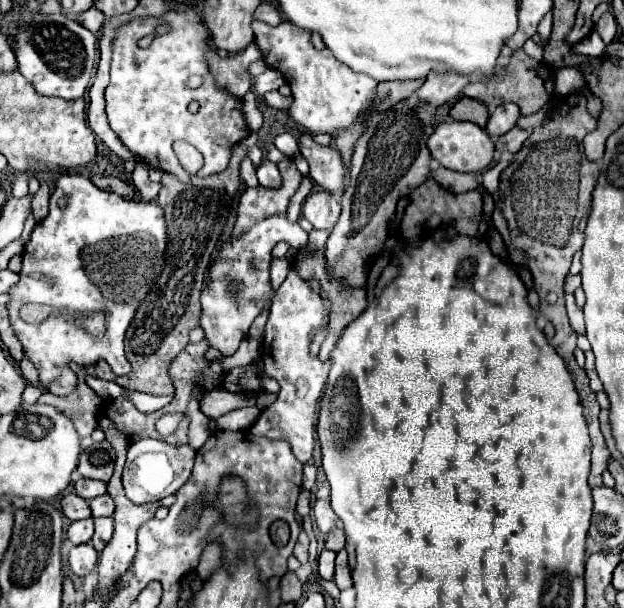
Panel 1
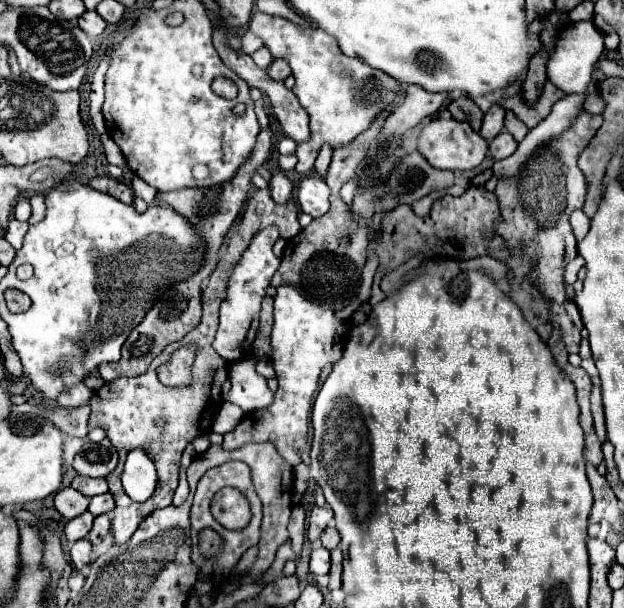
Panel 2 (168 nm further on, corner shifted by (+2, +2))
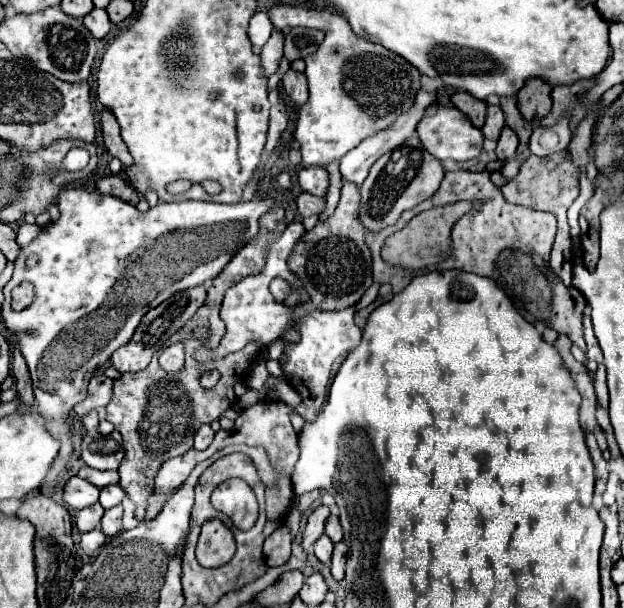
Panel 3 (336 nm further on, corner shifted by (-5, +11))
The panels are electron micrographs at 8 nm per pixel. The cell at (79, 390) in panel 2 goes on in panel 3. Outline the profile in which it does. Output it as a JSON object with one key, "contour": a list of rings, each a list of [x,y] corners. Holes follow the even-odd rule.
{"contour":[[[104,373],[92,377],[92,381],[88,385],[88,397],[80,405],[76,405],[76,409],[74,409],[76,415],[78,417],[84,417],[92,409],[106,407],[110,403],[110,399],[112,399],[112,383],[114,381],[110,377],[106,377]]]}

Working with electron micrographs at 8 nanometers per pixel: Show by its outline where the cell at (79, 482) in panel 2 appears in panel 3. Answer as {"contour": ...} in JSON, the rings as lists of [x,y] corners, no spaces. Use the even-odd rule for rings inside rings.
{"contour":[[[82,467],[78,471],[78,475],[86,481],[90,481],[92,485],[96,485],[98,489],[104,489],[108,485],[116,485],[118,483],[118,471],[98,471],[98,469],[92,469],[92,467]]]}

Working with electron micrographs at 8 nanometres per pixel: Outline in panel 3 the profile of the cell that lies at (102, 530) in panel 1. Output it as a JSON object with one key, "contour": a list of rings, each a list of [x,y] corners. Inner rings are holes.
{"contour":[[[116,505],[112,509],[108,509],[102,517],[102,531],[112,537],[118,535],[122,531],[122,505]]]}

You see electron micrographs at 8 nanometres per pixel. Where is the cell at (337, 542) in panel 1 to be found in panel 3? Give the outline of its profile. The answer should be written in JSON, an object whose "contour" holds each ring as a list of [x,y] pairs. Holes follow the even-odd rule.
{"contour":[[[330,515],[330,517],[328,517],[328,521],[326,521],[326,535],[328,535],[334,543],[338,543],[338,541],[342,539],[342,527],[340,527],[340,521],[338,521],[336,515]]]}

